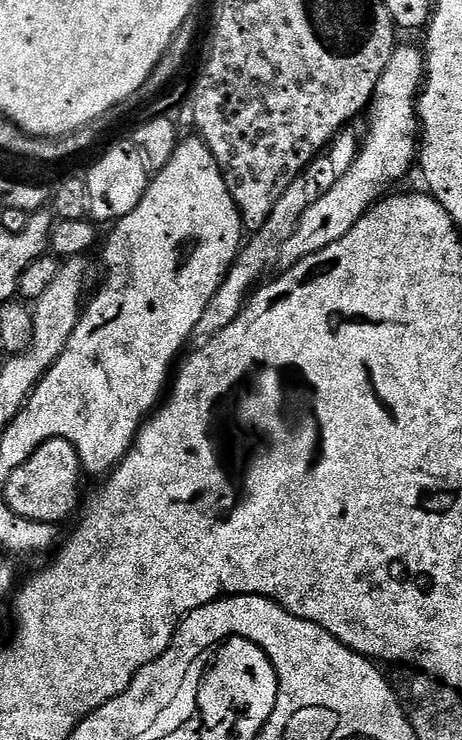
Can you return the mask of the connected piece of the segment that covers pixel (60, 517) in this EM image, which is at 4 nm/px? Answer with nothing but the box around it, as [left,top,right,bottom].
[2,439,84,526]

